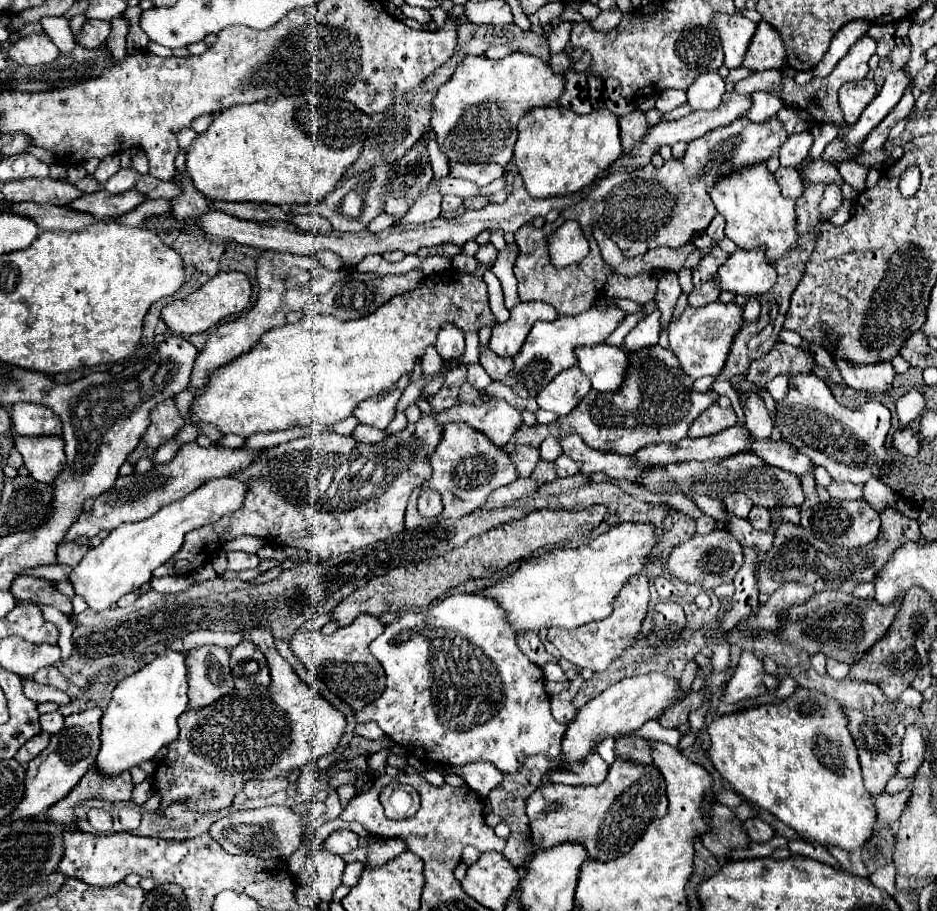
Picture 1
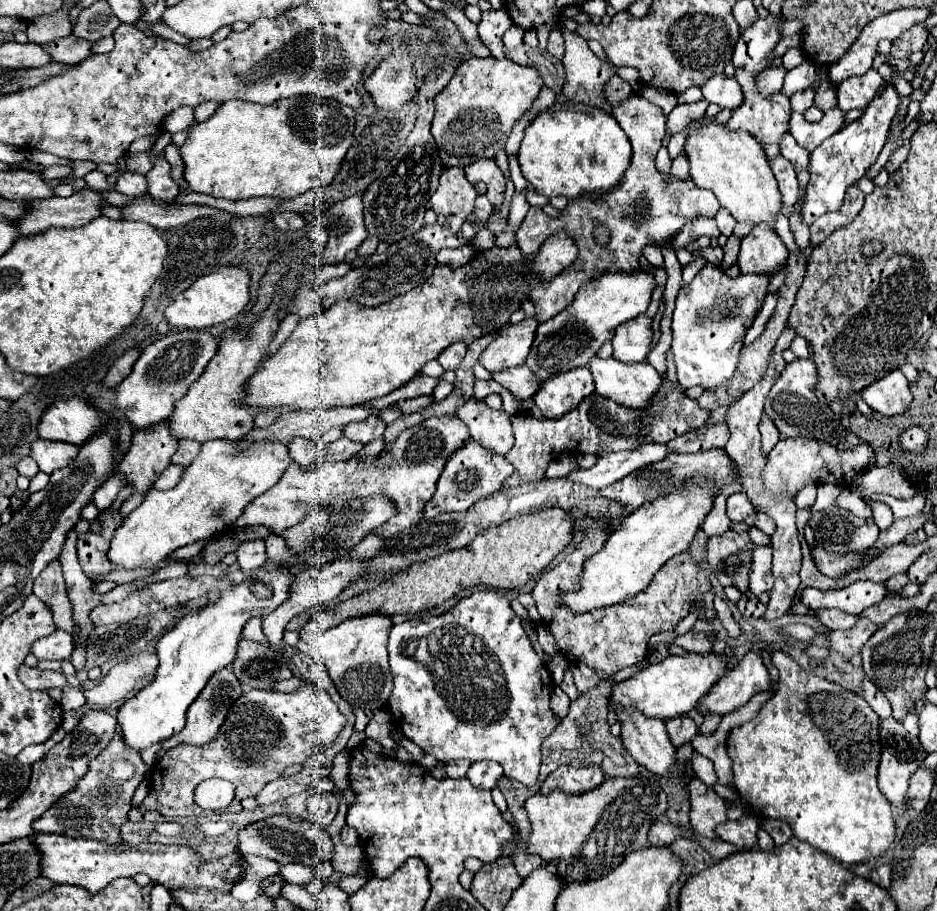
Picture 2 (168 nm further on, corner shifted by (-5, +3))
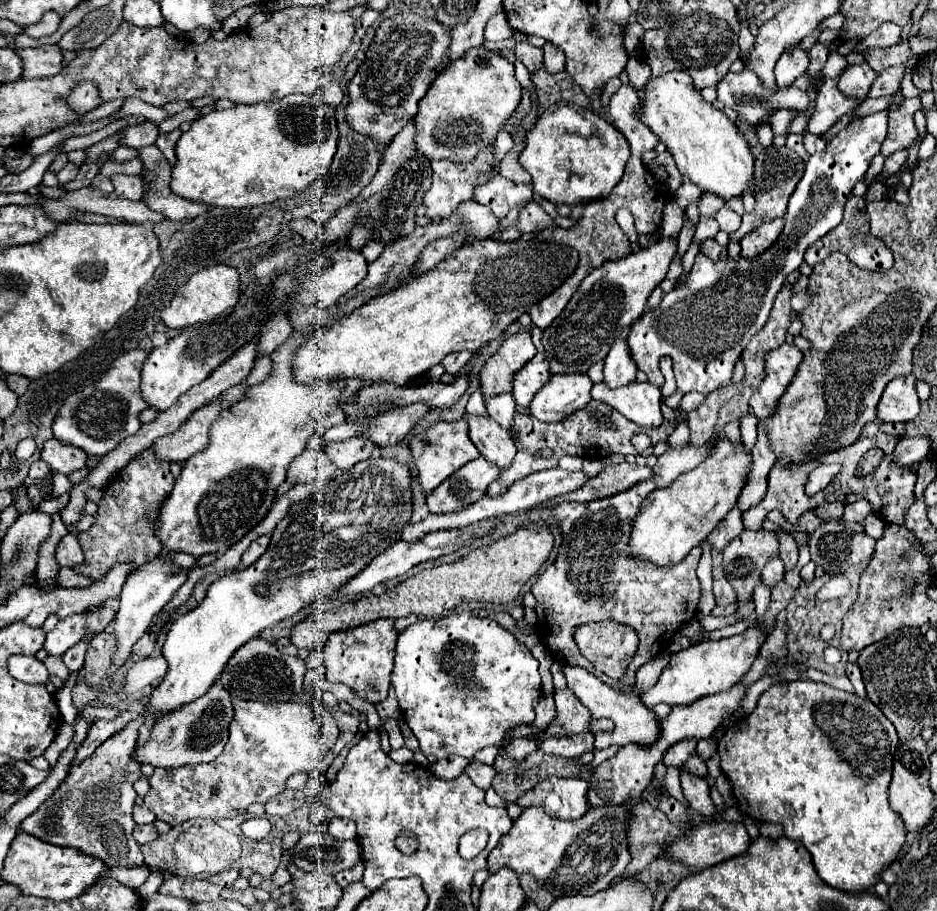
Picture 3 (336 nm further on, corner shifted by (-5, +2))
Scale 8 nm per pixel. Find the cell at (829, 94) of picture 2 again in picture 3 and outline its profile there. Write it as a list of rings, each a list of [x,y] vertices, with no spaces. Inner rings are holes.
[[[744,69],[742,73],[728,73],[720,83],[718,83],[718,99],[726,105],[732,107],[734,111],[738,111],[746,121],[750,121],[752,127],[756,127],[760,123],[760,119],[772,115],[778,109],[794,109],[794,111],[804,111],[808,107],[808,93],[798,89],[796,85],[786,85],[786,87],[778,87],[776,91],[770,91],[764,87],[764,83],[760,81],[760,77],[750,71]]]

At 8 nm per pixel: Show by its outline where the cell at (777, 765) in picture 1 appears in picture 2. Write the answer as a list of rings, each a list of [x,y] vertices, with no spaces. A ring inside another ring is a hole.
[[[780,650],[772,652],[772,664],[780,672],[776,694],[758,710],[758,714],[750,722],[746,722],[738,728],[732,728],[730,734],[728,734],[728,740],[726,740],[726,750],[728,750],[728,756],[732,758],[732,774],[734,774],[732,784],[734,784],[734,788],[740,792],[740,796],[744,796],[752,804],[752,808],[756,812],[760,812],[768,818],[786,820],[792,826],[796,838],[816,846],[818,850],[830,854],[832,858],[836,858],[842,864],[856,864],[856,862],[864,862],[868,858],[880,856],[894,842],[896,828],[894,828],[894,816],[892,816],[890,802],[880,794],[880,790],[876,786],[876,770],[878,770],[878,760],[880,760],[880,742],[876,742],[876,738],[878,738],[878,720],[880,720],[878,714],[866,704],[866,700],[862,696],[852,694],[850,690],[844,690],[842,686],[838,686],[834,682],[828,682],[824,678],[818,678],[814,674],[804,672],[788,654],[784,654]]]

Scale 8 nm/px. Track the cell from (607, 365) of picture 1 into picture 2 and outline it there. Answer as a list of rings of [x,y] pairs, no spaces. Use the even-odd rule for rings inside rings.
[[[594,356],[590,370],[596,382],[596,394],[624,406],[648,406],[652,394],[660,388],[660,374],[646,360],[626,364],[614,356]]]

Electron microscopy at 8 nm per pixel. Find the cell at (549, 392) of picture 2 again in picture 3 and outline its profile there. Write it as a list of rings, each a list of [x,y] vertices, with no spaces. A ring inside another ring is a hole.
[[[552,375],[530,401],[530,413],[546,423],[556,423],[586,407],[590,401],[592,381],[588,375]]]

